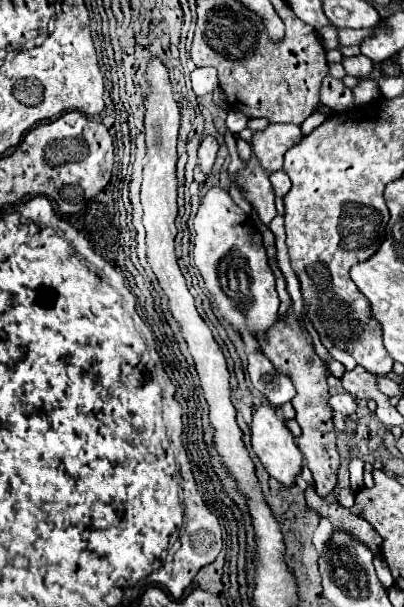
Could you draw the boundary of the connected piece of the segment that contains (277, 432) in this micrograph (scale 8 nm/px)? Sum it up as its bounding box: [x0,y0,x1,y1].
[251,405,303,487]

